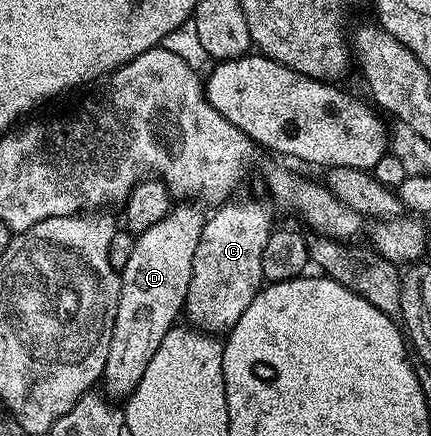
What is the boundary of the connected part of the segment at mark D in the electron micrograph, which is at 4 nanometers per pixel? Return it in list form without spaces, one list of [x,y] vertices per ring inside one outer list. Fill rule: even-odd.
[[[182,202],[178,209],[169,211],[162,220],[156,222],[155,225],[152,225],[150,229],[146,230],[143,233],[140,233],[136,236],[134,240],[134,249],[132,254],[128,257],[125,257],[124,263],[126,265],[122,268],[122,285],[118,288],[118,301],[113,301],[112,304],[112,319],[108,324],[108,339],[106,342],[106,347],[104,349],[105,362],[102,370],[101,383],[104,385],[106,383],[105,395],[110,398],[118,398],[114,396],[122,396],[121,398],[129,397],[130,393],[137,388],[138,383],[141,380],[144,380],[144,370],[148,370],[148,362],[152,362],[152,354],[156,354],[156,350],[160,350],[160,342],[164,342],[164,338],[171,330],[172,325],[175,323],[174,318],[179,316],[180,311],[184,306],[184,293],[187,290],[188,282],[191,278],[192,270],[192,258],[196,254],[196,246],[200,242],[200,234],[202,233],[202,226],[204,223],[204,216],[201,216],[194,208],[189,208],[189,203]]]

